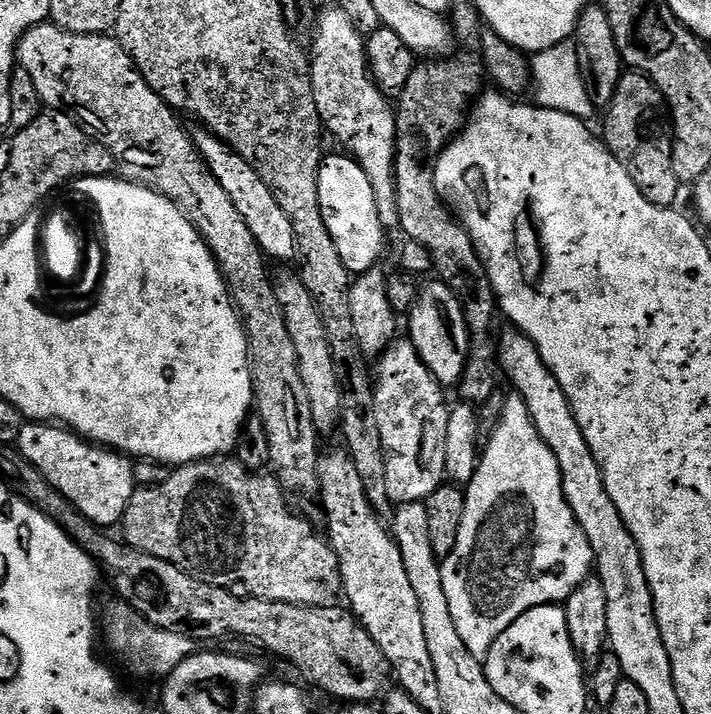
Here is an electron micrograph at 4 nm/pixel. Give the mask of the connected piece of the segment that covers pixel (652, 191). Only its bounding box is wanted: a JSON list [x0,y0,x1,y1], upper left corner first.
[602,71,682,207]

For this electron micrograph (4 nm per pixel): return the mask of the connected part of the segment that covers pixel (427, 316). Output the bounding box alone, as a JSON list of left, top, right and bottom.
[407,282,468,386]

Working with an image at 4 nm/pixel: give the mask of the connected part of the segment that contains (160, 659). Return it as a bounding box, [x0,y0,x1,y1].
[102,602,197,676]

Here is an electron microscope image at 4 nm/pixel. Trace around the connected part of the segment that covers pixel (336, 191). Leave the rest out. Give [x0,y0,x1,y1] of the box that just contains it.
[318,154,386,273]

